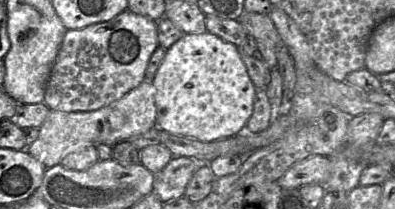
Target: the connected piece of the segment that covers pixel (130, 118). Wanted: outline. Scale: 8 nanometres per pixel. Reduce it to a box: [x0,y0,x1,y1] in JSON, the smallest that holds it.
[27,80,156,168]

